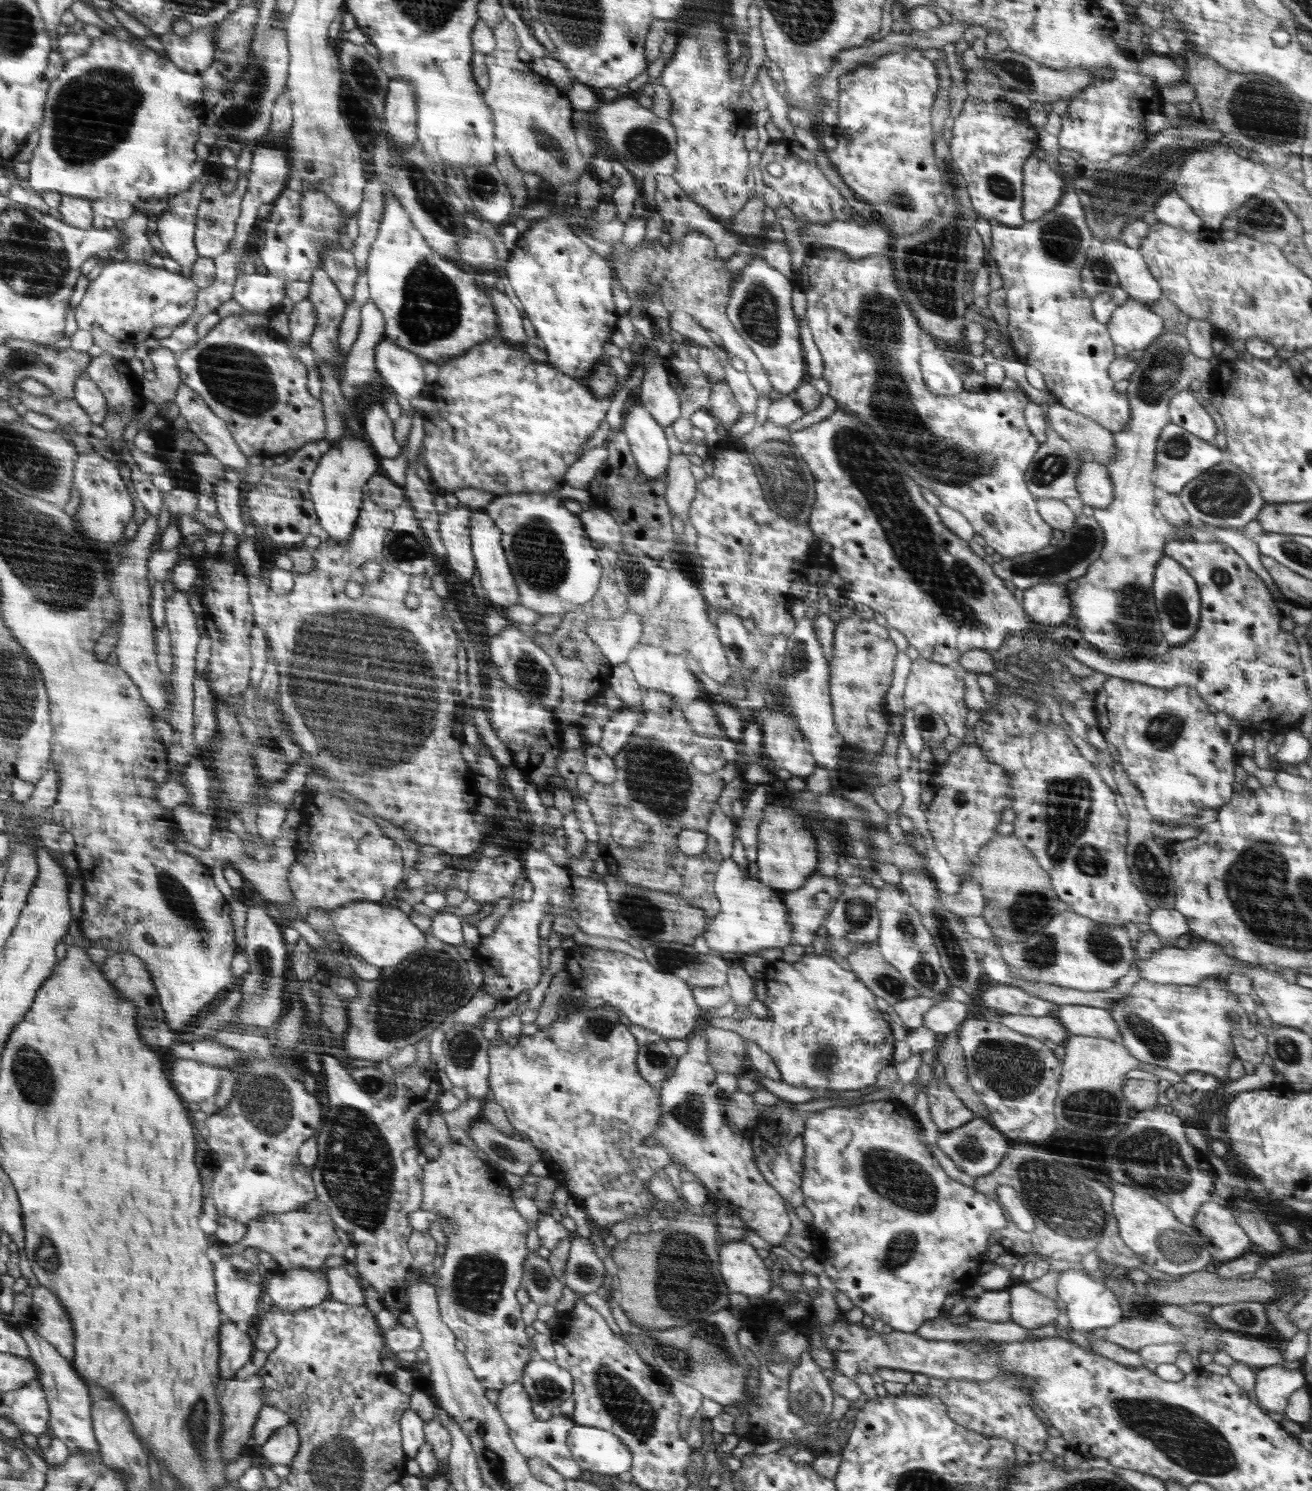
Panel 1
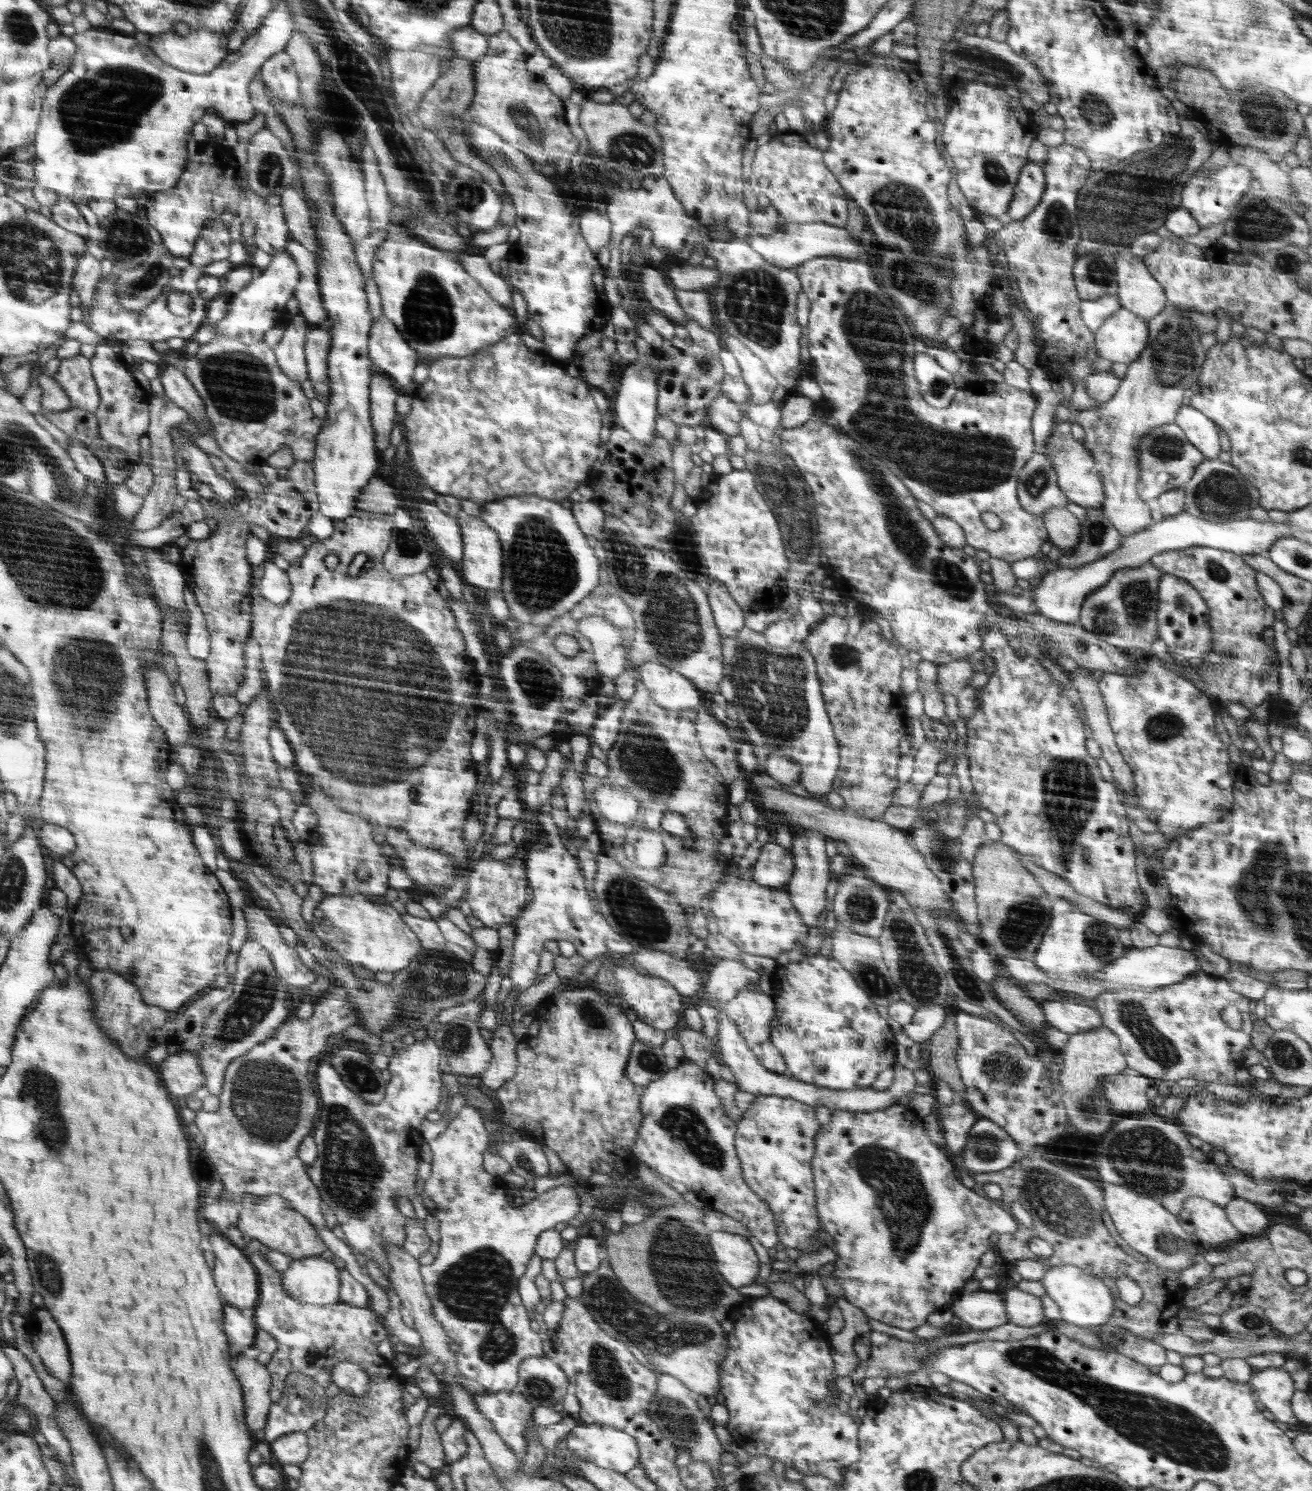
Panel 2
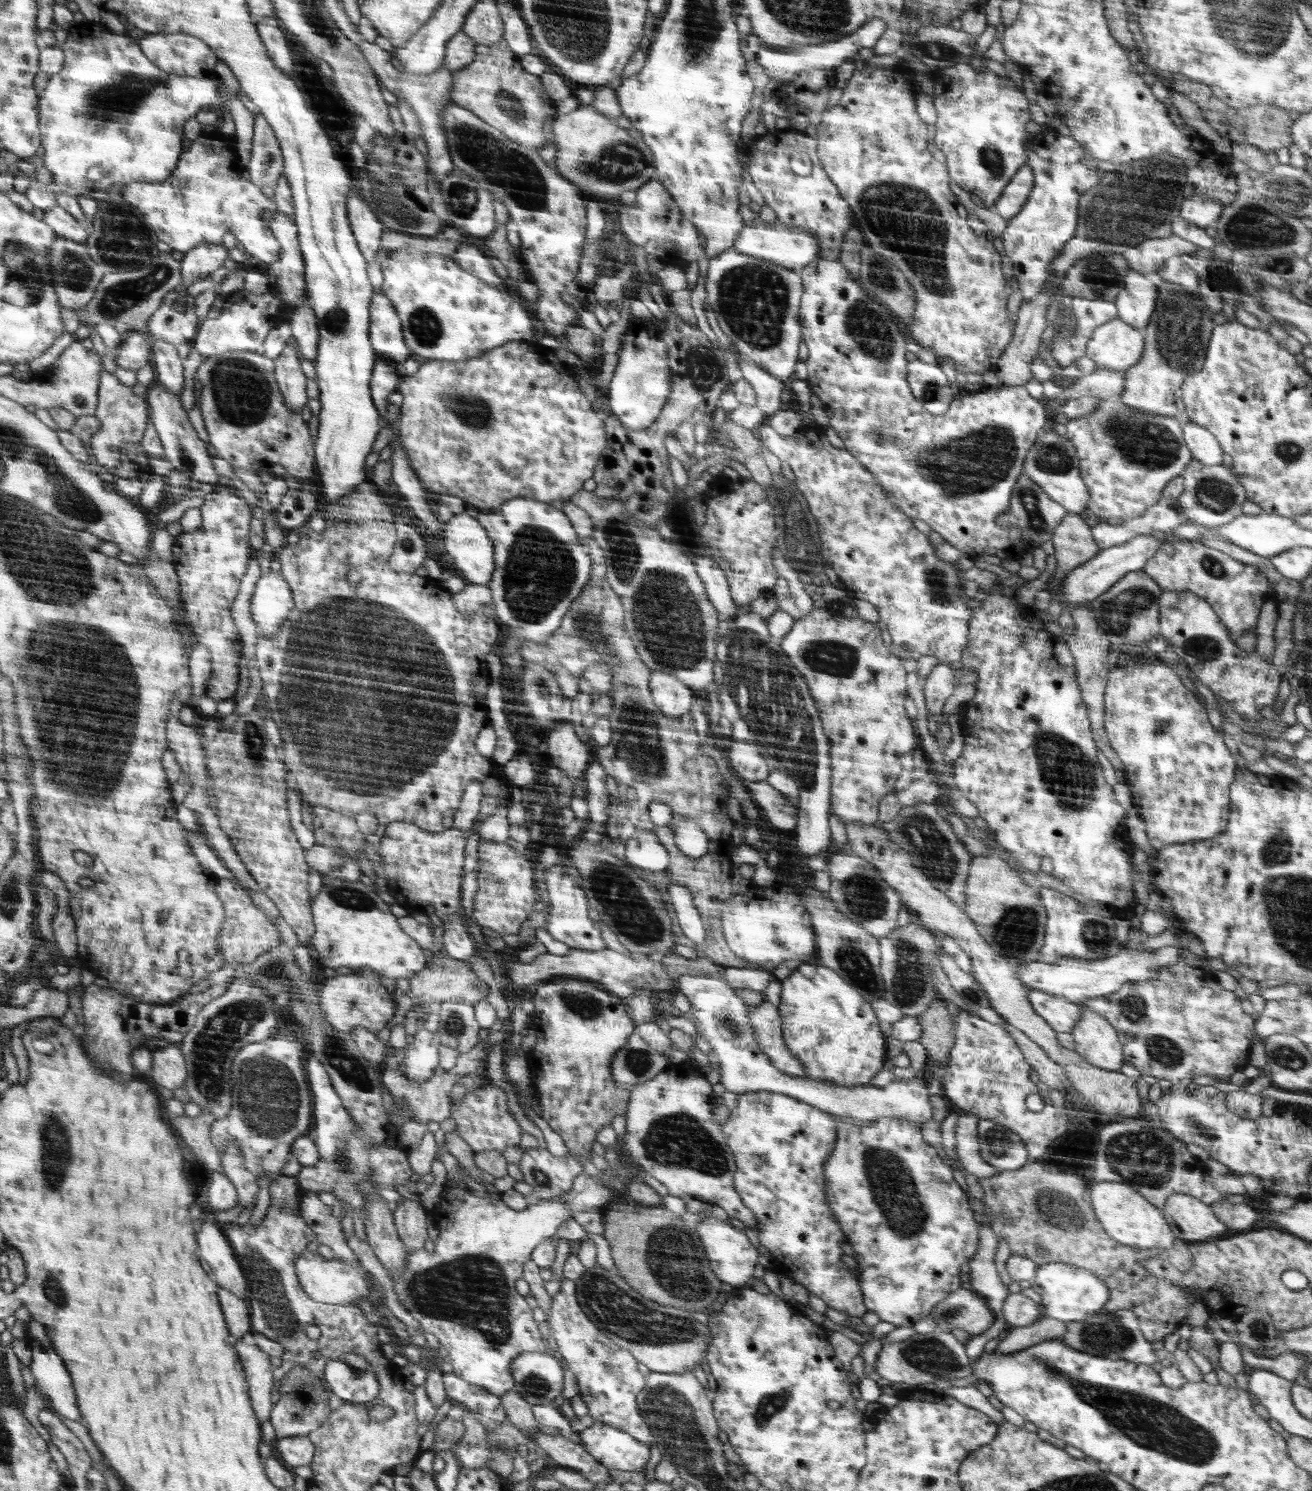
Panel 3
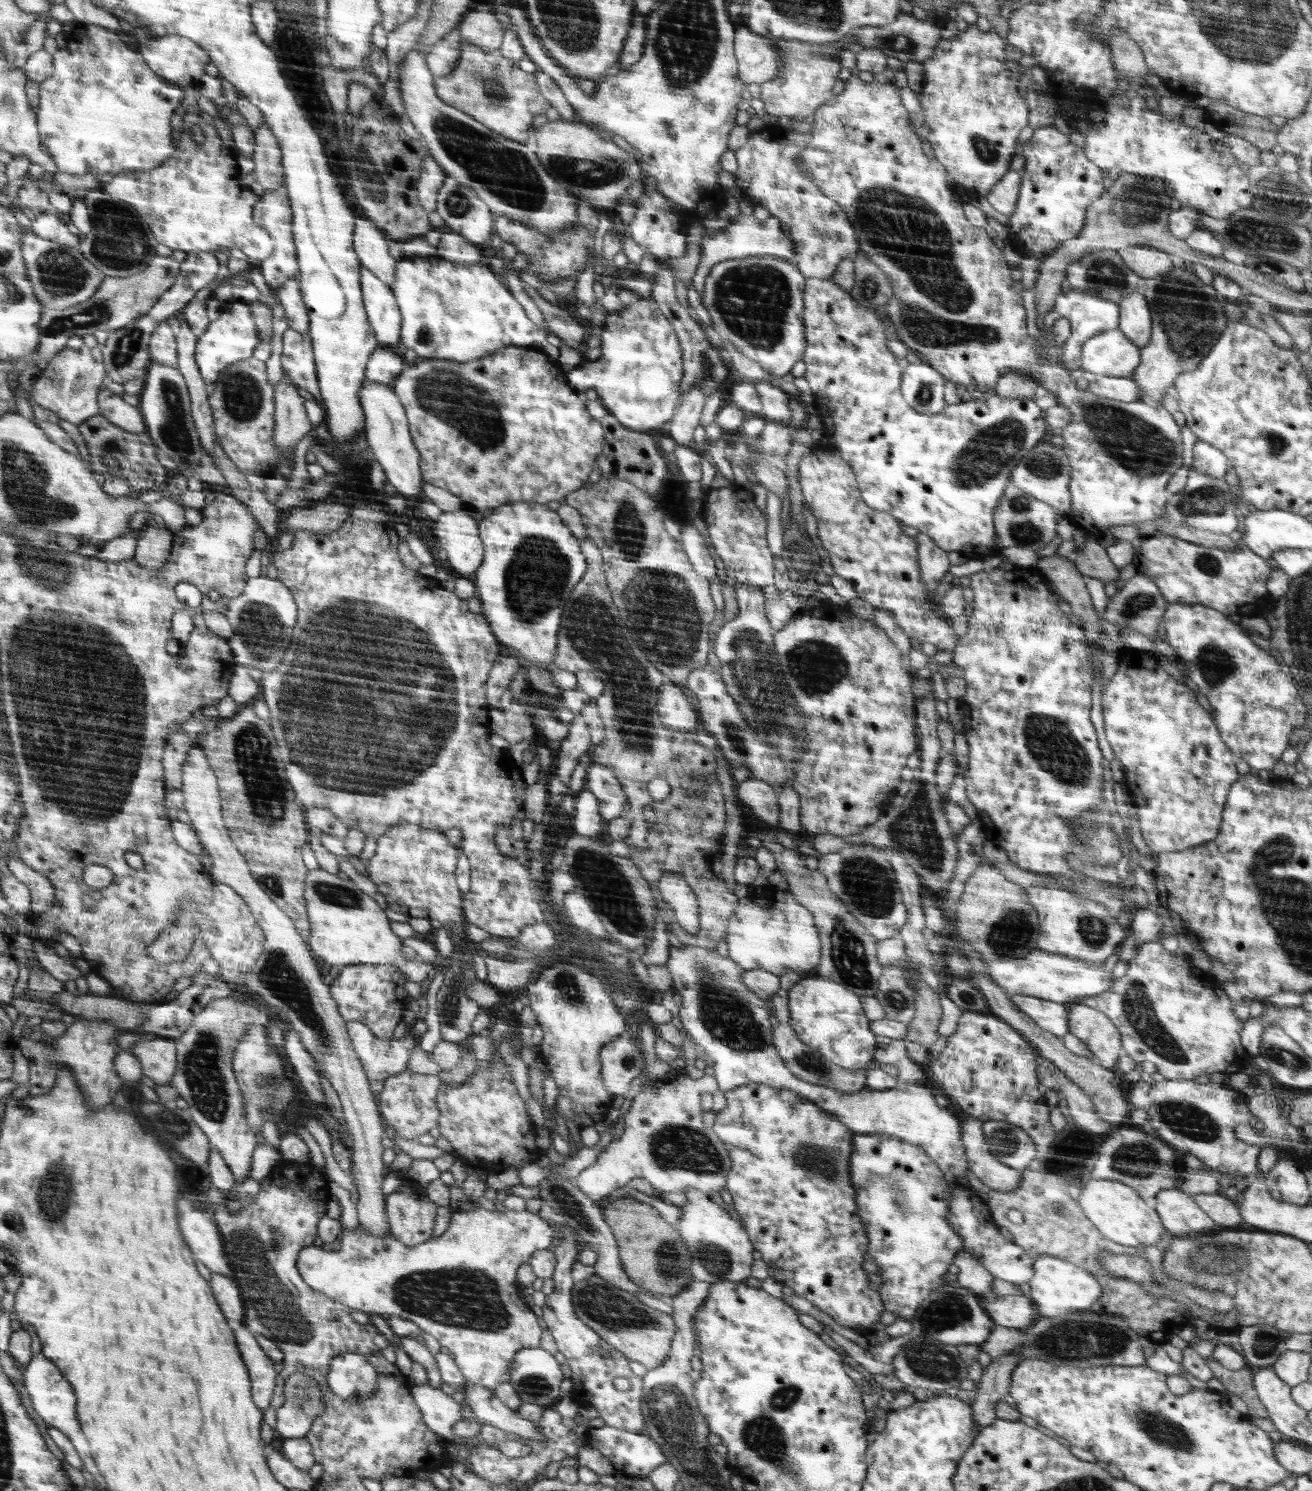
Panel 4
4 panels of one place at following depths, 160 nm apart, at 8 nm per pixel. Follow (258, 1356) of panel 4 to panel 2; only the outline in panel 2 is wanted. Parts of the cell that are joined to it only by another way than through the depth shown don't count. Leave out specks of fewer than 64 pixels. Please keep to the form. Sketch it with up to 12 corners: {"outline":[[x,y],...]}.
{"outline":[[250,1356],[236,1358],[245,1421],[265,1428],[271,1398],[270,1372]]}

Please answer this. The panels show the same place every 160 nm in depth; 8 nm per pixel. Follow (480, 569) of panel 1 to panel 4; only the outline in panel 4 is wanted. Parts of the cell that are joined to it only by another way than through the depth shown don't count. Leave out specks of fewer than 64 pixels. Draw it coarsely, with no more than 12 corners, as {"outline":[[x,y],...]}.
{"outline":[[444,512],[435,538],[451,569],[472,578],[484,561],[478,524]]}

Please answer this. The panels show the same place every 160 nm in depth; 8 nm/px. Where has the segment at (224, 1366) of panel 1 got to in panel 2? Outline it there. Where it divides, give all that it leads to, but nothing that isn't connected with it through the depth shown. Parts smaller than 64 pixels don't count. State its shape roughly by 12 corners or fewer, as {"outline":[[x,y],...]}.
{"outline":[[238,1307],[225,1310],[232,1360],[254,1346],[255,1322]]}

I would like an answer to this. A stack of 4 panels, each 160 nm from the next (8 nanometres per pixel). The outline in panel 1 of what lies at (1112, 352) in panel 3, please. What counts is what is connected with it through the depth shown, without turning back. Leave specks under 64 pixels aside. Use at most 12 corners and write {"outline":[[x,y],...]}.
{"outline":[[1129,298],[1106,325],[1112,342],[1144,350],[1168,322]]}

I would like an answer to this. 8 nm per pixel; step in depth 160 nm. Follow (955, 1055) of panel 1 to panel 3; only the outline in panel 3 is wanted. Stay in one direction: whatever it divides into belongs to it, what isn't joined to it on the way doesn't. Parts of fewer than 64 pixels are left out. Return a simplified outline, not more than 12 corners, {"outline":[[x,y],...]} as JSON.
{"outline":[[934,1000],[915,1017],[929,1064],[945,1069],[955,1041],[954,1018]]}

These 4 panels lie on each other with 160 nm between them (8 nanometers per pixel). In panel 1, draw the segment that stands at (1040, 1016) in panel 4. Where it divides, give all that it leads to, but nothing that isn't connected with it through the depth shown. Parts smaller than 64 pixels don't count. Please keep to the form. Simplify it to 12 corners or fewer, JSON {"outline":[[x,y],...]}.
{"outline":[[1060,1005],[1055,1016],[1072,1035],[1120,1041],[1106,1009]]}

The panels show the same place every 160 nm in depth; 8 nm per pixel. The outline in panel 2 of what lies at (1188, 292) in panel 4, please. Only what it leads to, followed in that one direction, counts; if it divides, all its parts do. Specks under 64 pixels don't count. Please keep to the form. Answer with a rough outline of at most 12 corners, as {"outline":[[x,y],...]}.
{"outline":[[1168,304],[1100,408],[1076,422],[1123,540],[1153,523],[1138,446],[1175,422],[1207,351]]}

